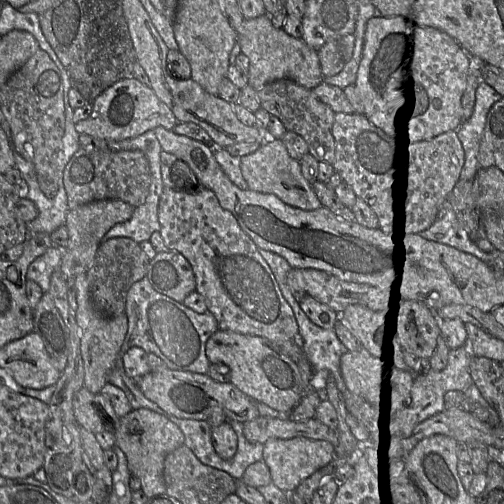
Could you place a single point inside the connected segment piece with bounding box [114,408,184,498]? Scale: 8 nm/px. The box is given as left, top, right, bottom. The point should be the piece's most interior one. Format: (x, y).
(145, 437)

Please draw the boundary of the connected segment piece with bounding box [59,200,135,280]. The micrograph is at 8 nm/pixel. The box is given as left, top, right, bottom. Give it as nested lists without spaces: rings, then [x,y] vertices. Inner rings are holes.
[[[98,200],[78,206],[67,212],[65,226],[68,230],[68,243],[62,252],[60,271],[67,280],[87,272],[94,261],[104,235],[116,224],[128,221],[135,207],[122,200]]]

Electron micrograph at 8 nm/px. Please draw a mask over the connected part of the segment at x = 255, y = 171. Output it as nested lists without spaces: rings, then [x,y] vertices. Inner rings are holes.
[[[265,137],[264,143],[257,150],[240,158],[240,168],[248,184],[248,189],[252,191],[274,194],[284,203],[304,210],[315,210],[322,206],[311,183],[303,176],[299,161],[289,155],[284,143],[279,138]]]

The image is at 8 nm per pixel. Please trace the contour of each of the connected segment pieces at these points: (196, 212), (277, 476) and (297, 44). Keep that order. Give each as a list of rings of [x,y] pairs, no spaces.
[[[163,188],[158,205],[158,221],[160,224],[160,234],[168,250],[175,250],[182,254],[191,264],[196,281],[196,290],[205,300],[208,312],[216,318],[219,329],[233,330],[239,333],[261,336],[270,341],[287,341],[298,338],[298,327],[294,313],[282,295],[279,285],[267,262],[259,254],[258,247],[253,240],[243,231],[233,214],[223,209],[213,191],[202,188],[196,194],[190,194],[184,191],[176,191],[171,188]]]
[[[298,436],[291,439],[271,439],[263,444],[263,461],[267,464],[272,483],[286,493],[295,491],[297,486],[317,468],[333,461],[334,446],[321,439]]]
[[[267,14],[244,19],[237,29],[237,42],[241,53],[249,58],[248,84],[255,90],[280,79],[293,80],[309,89],[323,81],[318,51],[309,47],[302,38],[294,38],[282,28],[275,28]]]

